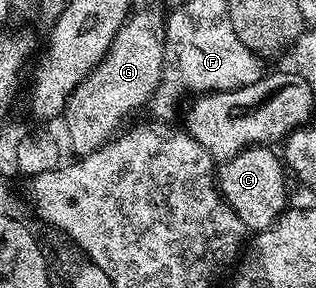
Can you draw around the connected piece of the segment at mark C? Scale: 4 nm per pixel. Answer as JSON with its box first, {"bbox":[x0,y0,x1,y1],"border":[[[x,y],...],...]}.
{"bbox":[217,145,289,232],"border":[[[270,145],[250,146],[247,150],[237,152],[237,156],[222,163],[217,170],[217,185],[220,194],[251,232],[269,229],[289,206],[287,202],[288,175],[285,173],[285,166],[280,155],[276,151],[274,154],[271,150],[274,149]]]}

